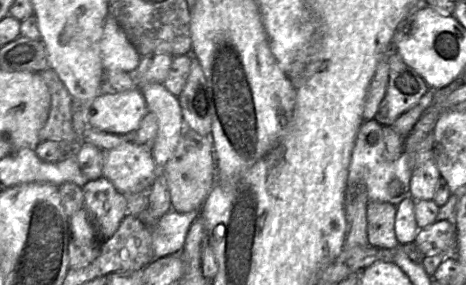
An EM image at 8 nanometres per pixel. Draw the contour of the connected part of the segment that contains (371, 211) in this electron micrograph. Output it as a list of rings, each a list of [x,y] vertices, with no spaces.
[[[371,201],[367,207],[369,245],[378,249],[395,250],[399,242],[395,234],[397,206],[388,202]]]

